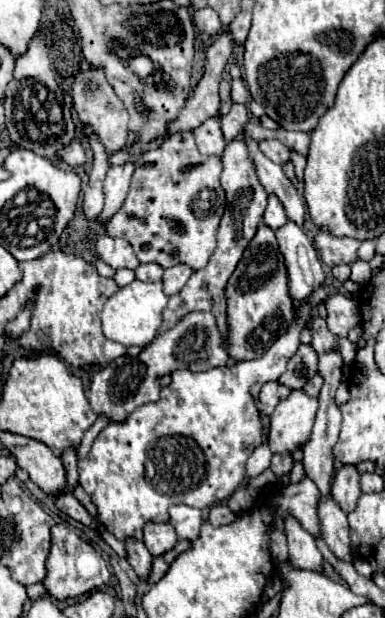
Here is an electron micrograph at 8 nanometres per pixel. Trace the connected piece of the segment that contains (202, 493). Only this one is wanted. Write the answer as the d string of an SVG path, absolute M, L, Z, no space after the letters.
M320 286L320 288L312 294L312 298L308 300L308 304L296 310L296 322L292 322L292 326L286 330L286 334L284 334L282 338L278 338L262 358L258 358L258 360L246 360L246 362L236 362L232 368L228 368L228 366L212 368L212 370L208 370L208 372L176 370L176 372L172 372L172 382L170 382L170 386L162 388L160 400L158 400L158 402L154 402L154 404L144 404L144 406L136 408L132 414L128 414L126 420L122 420L122 422L110 422L110 424L98 434L98 438L96 438L94 444L92 444L90 454L88 454L86 458L80 458L80 460L78 460L78 474L80 474L80 484L82 484L82 488L86 490L86 494L90 496L90 500L92 500L94 506L96 506L96 516L98 516L98 520L104 524L104 528L106 528L110 534L114 534L120 542L126 542L126 540L130 540L130 538L142 540L144 524L146 524L146 522L156 522L156 524L168 522L168 520L170 520L170 518L168 518L168 508L170 508L172 504L188 504L188 506L194 506L194 508L200 508L200 510L208 510L210 506L214 506L214 504L218 504L218 502L226 502L226 500L238 490L238 486L240 486L242 480L244 480L244 466L246 466L246 460L250 458L250 454L252 454L262 442L266 442L266 434L262 432L260 414L258 414L258 408L256 408L254 398L252 398L252 394L250 394L250 386L256 384L256 382L258 382L258 384L264 384L264 382L270 382L270 380L278 380L278 376L286 370L286 362L290 360L290 356L292 356L292 354L298 350L298 346L300 346L298 336L300 336L302 328L306 326L306 322L310 320L310 310L312 310L318 302L324 302L326 296L328 296L328 286Z

